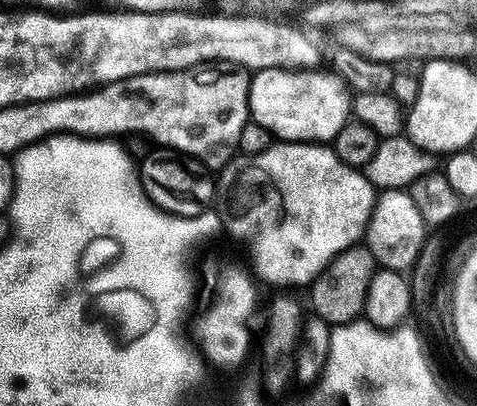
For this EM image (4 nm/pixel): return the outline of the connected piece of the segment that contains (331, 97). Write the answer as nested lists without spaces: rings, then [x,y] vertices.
[[[324,69],[316,70],[258,70],[249,79],[249,112],[252,121],[263,124],[273,133],[274,139],[286,142],[332,143],[334,136],[351,118],[351,91],[345,79],[337,72],[324,74]]]

